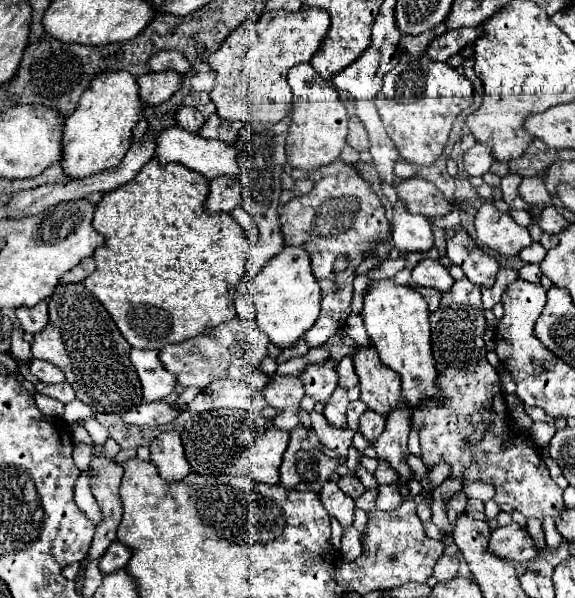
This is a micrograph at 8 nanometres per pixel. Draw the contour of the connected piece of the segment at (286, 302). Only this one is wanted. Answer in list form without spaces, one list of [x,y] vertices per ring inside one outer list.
[[[286,246],[280,256],[268,260],[264,270],[246,284],[254,298],[260,330],[280,348],[288,348],[316,322],[320,314],[320,286],[310,268],[310,256],[300,246]]]

